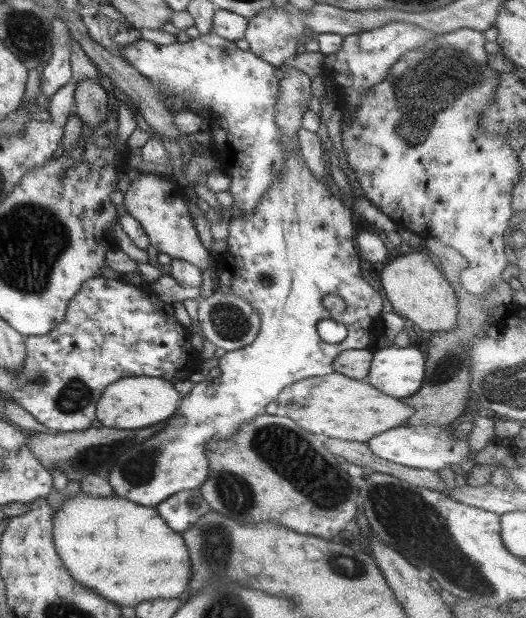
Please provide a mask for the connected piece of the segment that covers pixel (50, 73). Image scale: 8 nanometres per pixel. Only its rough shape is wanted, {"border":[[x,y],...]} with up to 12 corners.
{"border":[[62,17],[50,18],[52,54],[39,74],[39,106],[71,80],[70,34]]}

